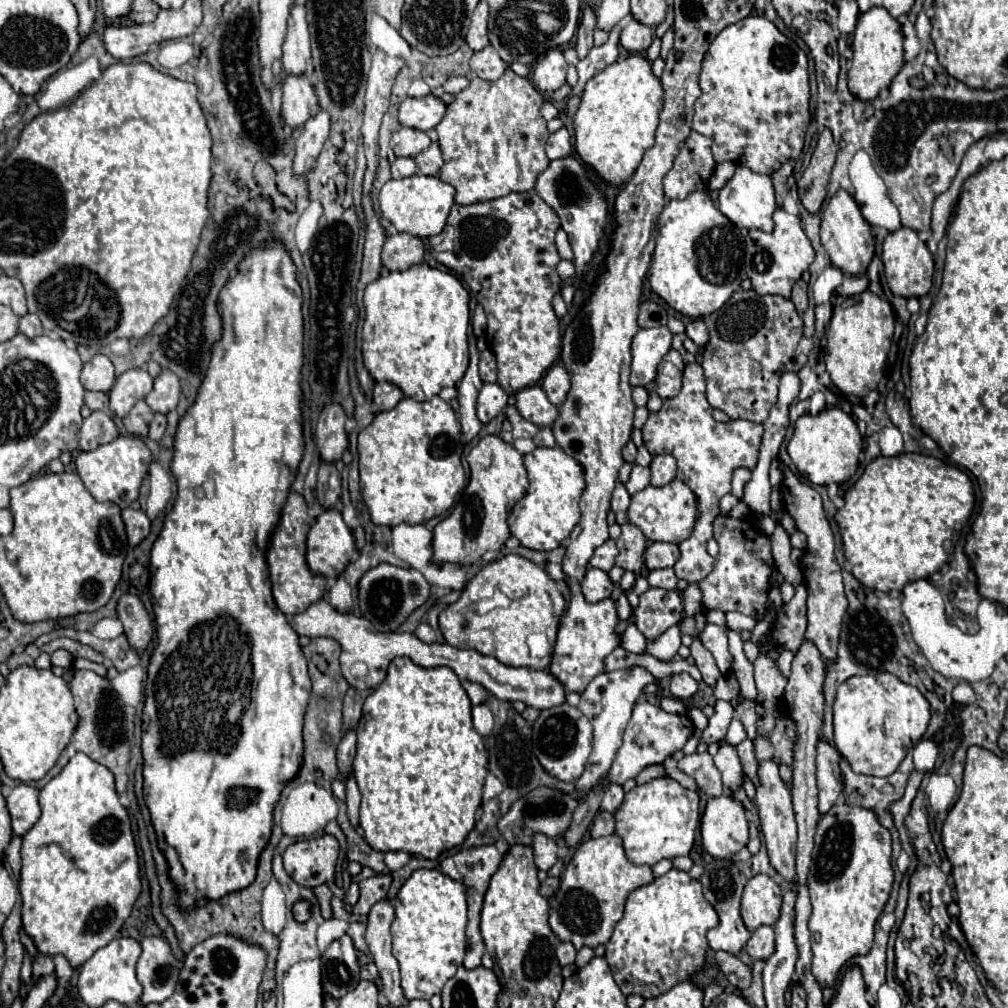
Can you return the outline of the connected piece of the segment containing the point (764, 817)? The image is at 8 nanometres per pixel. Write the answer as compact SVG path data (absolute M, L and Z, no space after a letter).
M761 761L759 767L761 787L757 787L757 811L761 819L761 831L767 845L767 855L775 871L785 877L789 883L795 883L795 843L797 843L797 827L795 827L795 813L791 805L791 791L779 777L779 769L775 761Z

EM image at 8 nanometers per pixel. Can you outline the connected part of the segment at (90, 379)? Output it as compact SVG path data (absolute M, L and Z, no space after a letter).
M95 355L91 361L87 361L83 365L81 383L87 391L107 393L113 387L113 381L115 381L115 371L113 371L113 363L107 355Z

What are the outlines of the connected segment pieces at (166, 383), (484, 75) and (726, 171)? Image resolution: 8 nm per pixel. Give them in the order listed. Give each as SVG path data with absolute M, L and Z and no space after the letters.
M163 369L159 377L155 379L153 391L145 397L145 403L155 411L155 413L169 413L177 407L179 403L179 381L177 375L169 369Z
M487 45L483 51L473 53L471 57L471 71L473 75L481 77L481 79L499 79L507 69L507 63L501 61L499 53Z
M731 161L719 163L713 169L713 175L711 175L711 181L709 181L709 189L721 189L725 185L725 181L729 181L729 177L733 177L733 163Z

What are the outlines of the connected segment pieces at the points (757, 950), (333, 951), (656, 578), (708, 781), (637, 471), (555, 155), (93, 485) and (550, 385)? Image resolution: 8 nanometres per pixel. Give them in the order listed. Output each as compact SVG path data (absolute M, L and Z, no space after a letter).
M759 927L751 933L751 939L745 945L745 951L753 959L767 959L775 949L775 933L773 927Z
M349 935L335 939L325 949L325 953L321 955L321 977L325 991L335 999L341 999L345 993L357 987L359 963Z
M655 569L649 573L649 585L651 587L663 587L663 589L675 589L677 577L673 569Z
M709 753L685 755L679 761L679 769L685 771L687 775L691 775L697 781L699 789L707 793L707 797L719 797L719 795L723 795L721 775L719 775L717 767L713 765L713 757Z
M635 465L633 471L631 471L629 481L625 483L625 487L627 487L627 491L629 491L631 495L635 495L637 491L645 489L645 487L649 485L649 481L651 481L651 473L649 473L649 469L647 469L647 467L641 467L641 465Z
M561 127L559 131L551 133L549 139L547 139L547 157L553 161L553 159L561 159L561 157L567 157L571 153L571 135L565 127Z
M121 435L111 443L99 445L93 451L79 451L75 455L77 475L81 477L83 485L91 491L91 495L97 501L113 501L121 509L129 507L137 499L141 481L147 475L147 467L151 461L153 461L153 457L151 457L149 449L145 447L145 443L133 435L127 435L127 437Z
M555 363L543 377L541 381L541 387L545 389L549 401L559 407L563 401L565 401L565 395L571 387L571 377L567 373L567 369L561 365L561 363Z

